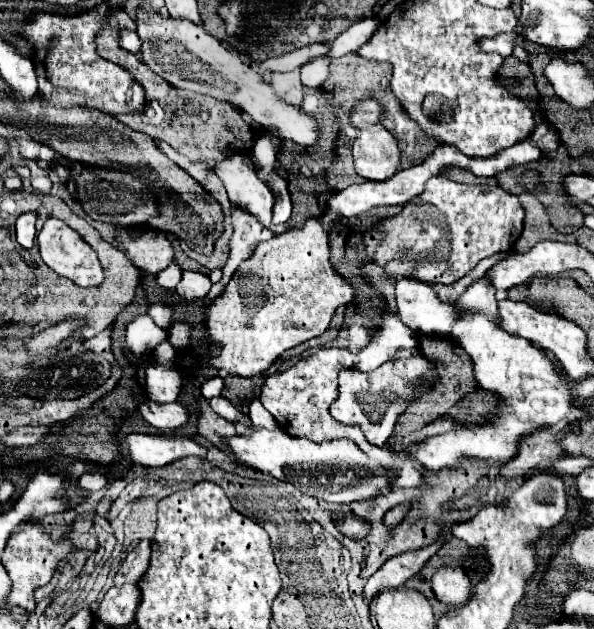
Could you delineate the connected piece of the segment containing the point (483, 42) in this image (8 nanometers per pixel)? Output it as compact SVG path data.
M514 32L500 34L496 38L480 38L476 42L476 46L482 48L482 52L496 52L496 54L502 54L502 56L510 56L512 54L512 48L516 46Z

